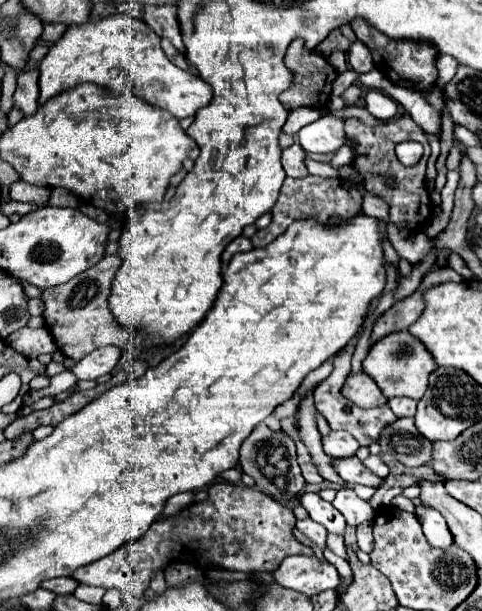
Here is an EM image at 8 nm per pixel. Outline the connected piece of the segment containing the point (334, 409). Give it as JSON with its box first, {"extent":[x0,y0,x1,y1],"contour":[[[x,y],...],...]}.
{"extent":[313,325,397,447],"contour":[[[363,325],[359,327],[357,335],[347,343],[347,347],[343,347],[343,349],[333,357],[333,371],[325,381],[321,381],[321,383],[317,385],[317,389],[313,391],[313,397],[315,397],[315,407],[317,407],[317,411],[327,419],[327,423],[329,423],[331,429],[349,431],[361,445],[367,447],[371,439],[373,439],[373,441],[379,439],[379,433],[381,433],[383,425],[389,425],[389,423],[395,421],[397,417],[391,413],[389,405],[375,407],[375,409],[359,409],[359,407],[355,407],[351,401],[347,401],[347,399],[343,397],[343,393],[339,391],[351,371],[351,357],[353,357],[353,351],[355,351],[355,347],[357,347],[357,343],[359,343],[359,339],[361,339],[361,333],[363,333]]]}

